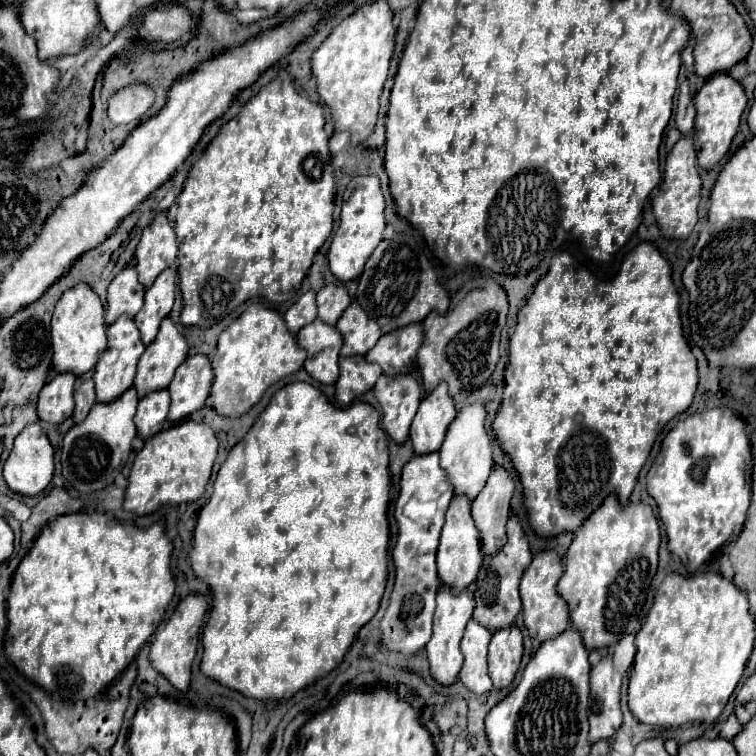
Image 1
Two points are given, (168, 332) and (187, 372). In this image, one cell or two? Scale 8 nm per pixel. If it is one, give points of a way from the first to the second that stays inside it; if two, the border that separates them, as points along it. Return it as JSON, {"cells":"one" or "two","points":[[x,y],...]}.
{"cells":"two","points":[[167,388],[170,386],[170,383],[174,380],[176,369],[178,369],[178,367],[180,367],[180,365],[189,356]]}

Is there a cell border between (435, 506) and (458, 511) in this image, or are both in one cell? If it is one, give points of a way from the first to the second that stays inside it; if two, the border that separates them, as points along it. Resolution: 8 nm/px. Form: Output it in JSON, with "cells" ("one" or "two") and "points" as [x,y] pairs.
{"cells":"two","points":[[441,586],[437,574],[437,550],[441,530],[445,523],[445,516],[455,496]]}

